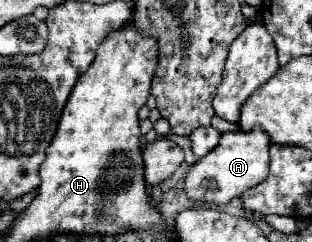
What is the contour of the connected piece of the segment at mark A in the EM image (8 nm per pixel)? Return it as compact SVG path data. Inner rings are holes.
M260 126L250 132L236 130L222 134L220 144L190 168L184 182L184 192L190 200L200 204L226 204L232 198L238 198L248 188L254 188L266 180L270 170L270 144L268 134Z

